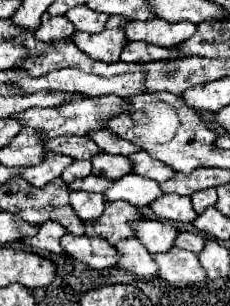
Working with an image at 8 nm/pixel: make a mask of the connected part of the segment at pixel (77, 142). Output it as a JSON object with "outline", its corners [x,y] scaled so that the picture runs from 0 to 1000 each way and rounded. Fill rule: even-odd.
{"outline":[[[248,444],[196,458],[196,490],[309,510],[317,523],[396,523],[439,490],[370,444]]]}

